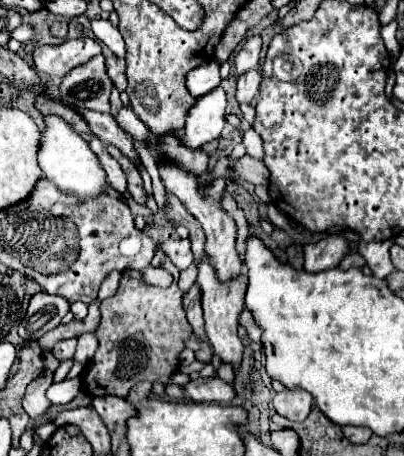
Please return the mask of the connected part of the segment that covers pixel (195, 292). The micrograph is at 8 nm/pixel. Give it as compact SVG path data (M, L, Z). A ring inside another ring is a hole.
M195 284L189 292L183 294L183 306L185 306L185 312L187 312L187 318L189 318L189 324L193 328L193 334L201 340L201 342L207 342L207 334L203 330L203 310L201 310L201 302L199 302L199 286Z

